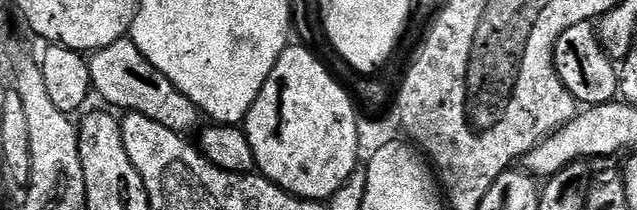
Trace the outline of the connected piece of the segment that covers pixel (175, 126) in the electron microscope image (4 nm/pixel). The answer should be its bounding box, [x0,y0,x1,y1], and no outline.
[87,40,199,134]

